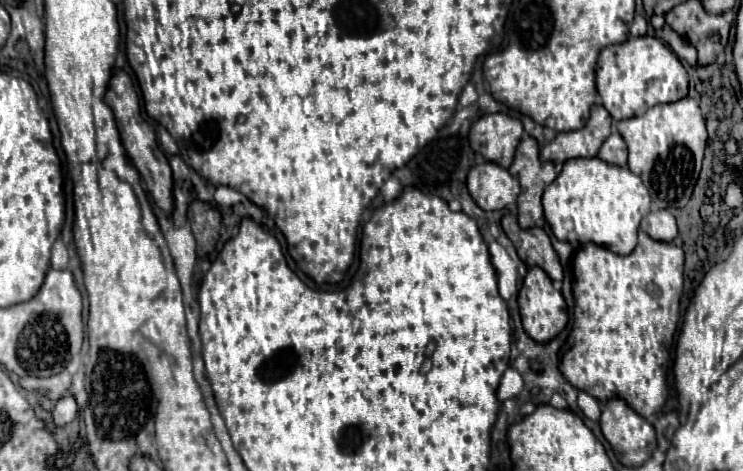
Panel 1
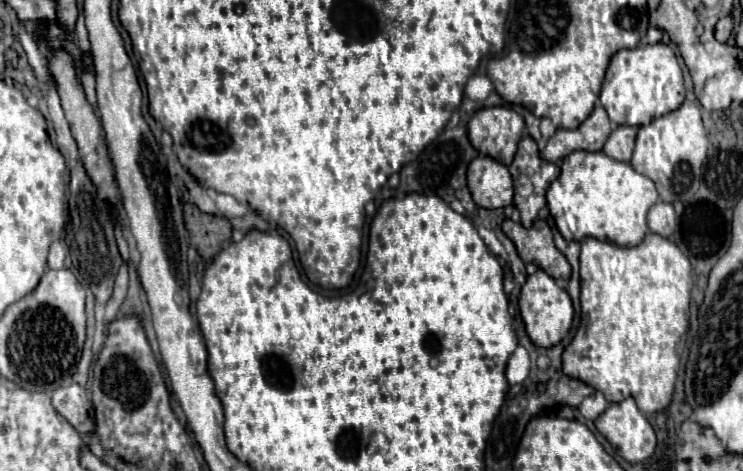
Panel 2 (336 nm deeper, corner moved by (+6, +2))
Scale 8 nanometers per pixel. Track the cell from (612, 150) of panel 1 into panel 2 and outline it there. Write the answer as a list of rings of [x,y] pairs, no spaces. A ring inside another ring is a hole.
[[[618,126],[606,140],[604,144],[604,154],[620,160],[620,162],[628,162],[634,150],[634,140],[636,140],[636,128],[632,126]]]

